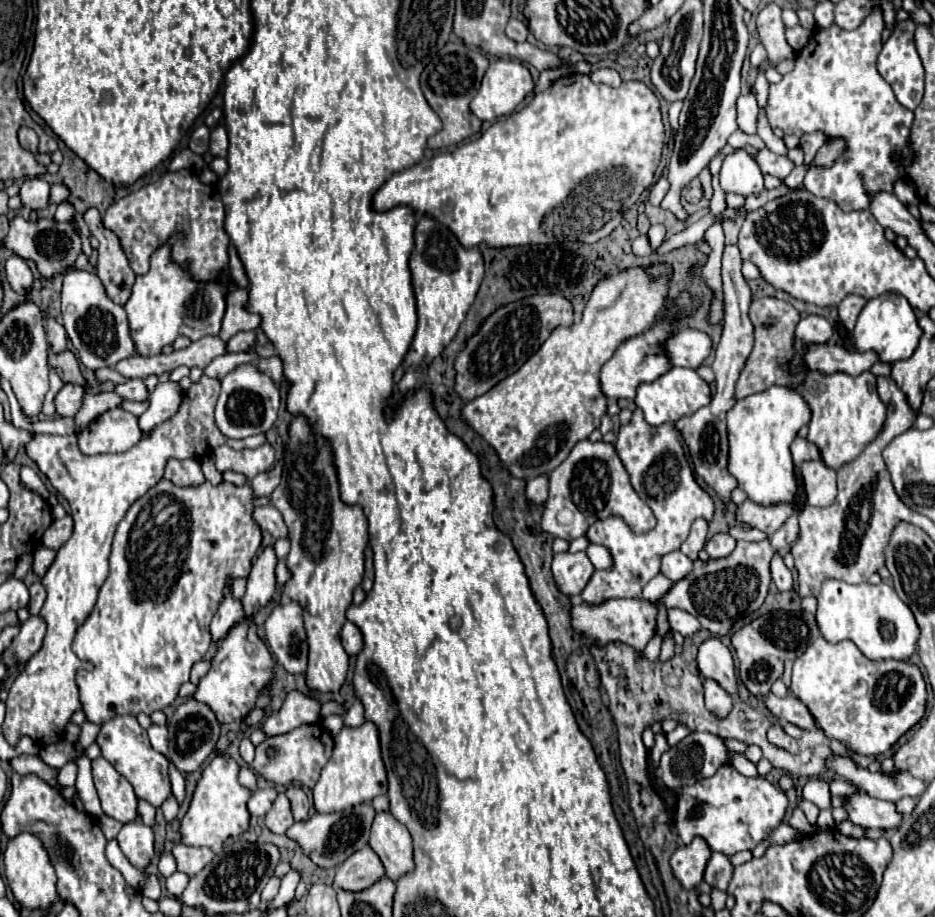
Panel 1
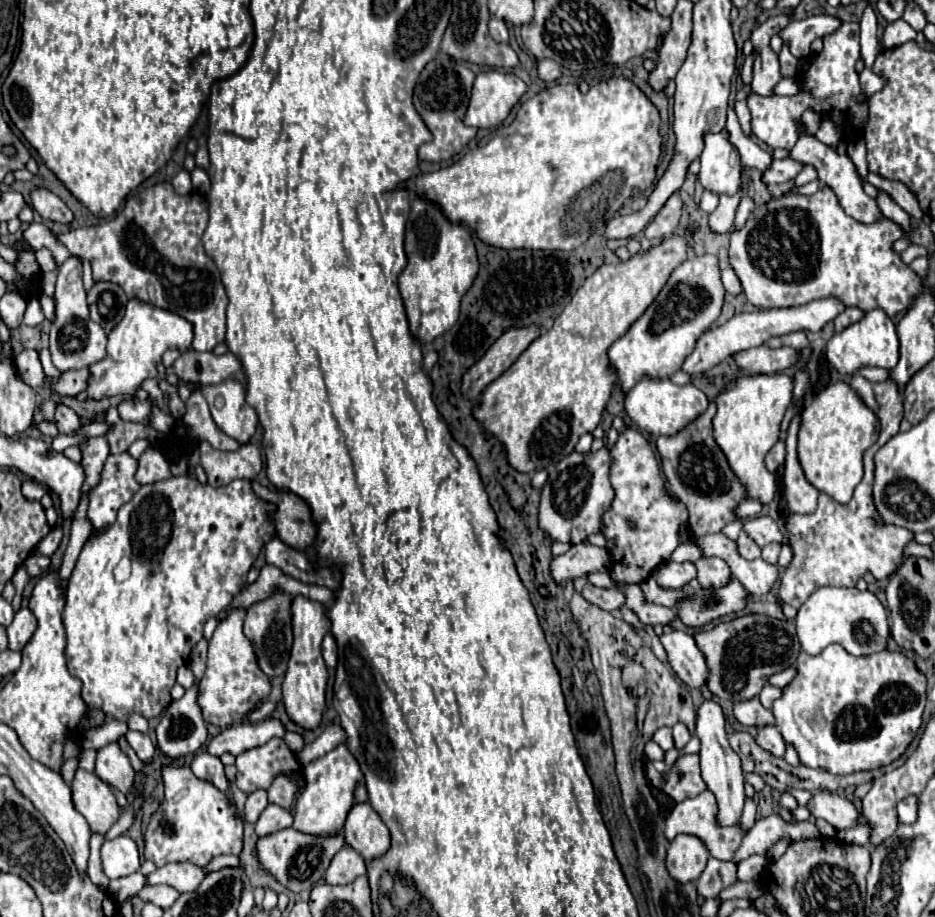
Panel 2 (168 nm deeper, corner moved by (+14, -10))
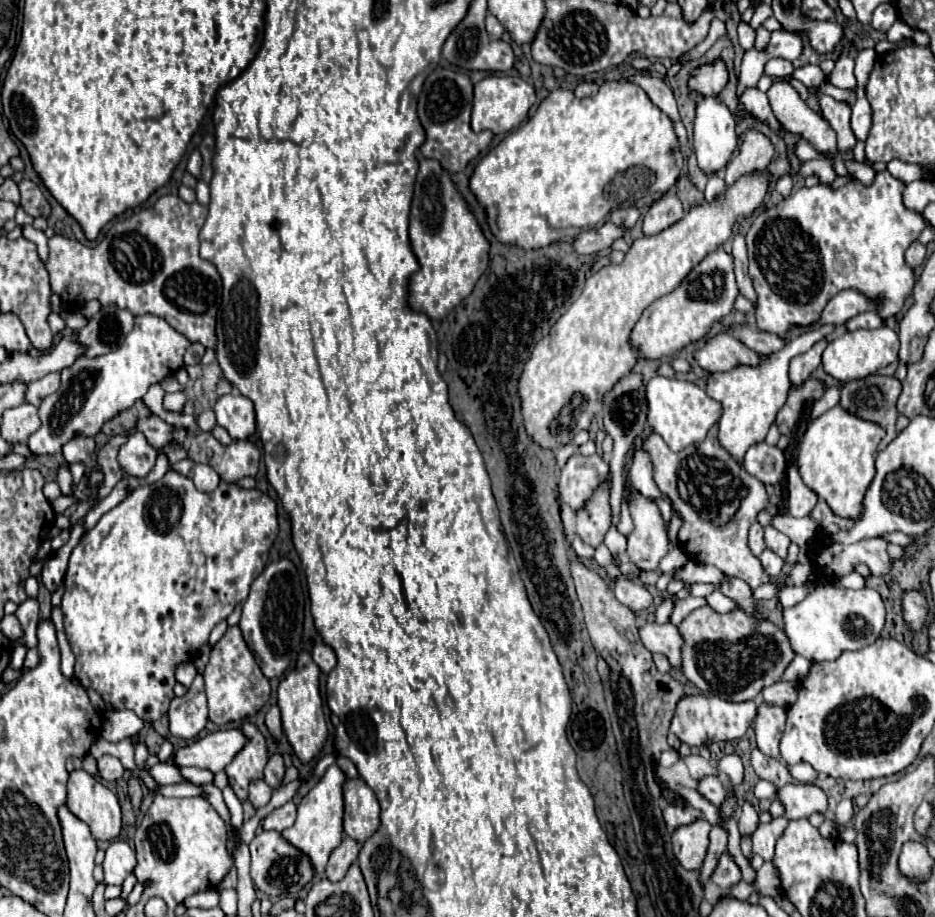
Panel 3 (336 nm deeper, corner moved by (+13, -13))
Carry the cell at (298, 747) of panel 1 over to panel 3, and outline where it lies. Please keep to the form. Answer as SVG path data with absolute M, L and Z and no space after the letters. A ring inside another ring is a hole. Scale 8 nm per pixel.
M247 723L241 727L241 731L249 737L249 745L237 753L237 757L225 767L229 785L233 787L235 795L245 801L247 799L247 787L251 781L261 781L263 779L263 769L269 759L267 743L265 737L257 731L255 725Z

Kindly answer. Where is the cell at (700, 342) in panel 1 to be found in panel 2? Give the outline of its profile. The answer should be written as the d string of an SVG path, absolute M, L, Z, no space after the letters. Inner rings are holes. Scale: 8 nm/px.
M824 298L824 300L816 300L804 306L796 306L796 308L774 308L774 310L758 310L758 312L744 312L734 316L732 320L728 320L724 326L716 328L716 330L708 330L700 336L700 340L696 342L694 352L686 358L682 370L688 374L696 374L696 372L706 372L712 366L716 366L718 362L722 362L724 358L730 358L732 354L740 352L740 350L748 350L748 348L756 348L760 344L764 344L768 338L772 336L784 336L790 332L820 332L828 322L832 322L838 314L844 312L844 304L838 298Z

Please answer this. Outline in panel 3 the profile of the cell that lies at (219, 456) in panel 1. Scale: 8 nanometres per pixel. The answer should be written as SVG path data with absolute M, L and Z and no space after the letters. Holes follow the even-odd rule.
M201 431L197 437L187 437L185 439L185 449L189 453L189 459L213 467L213 471L225 483L235 483L235 481L239 481L243 477L255 477L257 475L261 453L251 441L233 441L231 445L221 445L211 433L203 433Z

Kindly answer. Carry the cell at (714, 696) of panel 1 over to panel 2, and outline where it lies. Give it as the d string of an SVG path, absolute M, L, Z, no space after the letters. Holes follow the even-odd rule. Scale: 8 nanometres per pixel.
M706 700L698 710L698 722L696 722L696 736L702 742L700 750L700 764L702 764L702 778L708 784L710 792L716 796L718 802L718 824L720 826L734 826L740 820L742 806L744 806L744 776L742 776L742 764L738 754L730 748L726 738L726 720L722 714L722 708L714 700Z

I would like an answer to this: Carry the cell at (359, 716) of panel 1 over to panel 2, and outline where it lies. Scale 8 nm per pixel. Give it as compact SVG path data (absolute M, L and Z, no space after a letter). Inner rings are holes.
M332 724L328 726L310 746L302 748L302 752L296 756L296 760L306 766L308 762L316 760L316 758L322 758L324 754L328 754L330 750L334 750L338 744L342 744L346 740L344 736L344 730L338 726L338 724Z

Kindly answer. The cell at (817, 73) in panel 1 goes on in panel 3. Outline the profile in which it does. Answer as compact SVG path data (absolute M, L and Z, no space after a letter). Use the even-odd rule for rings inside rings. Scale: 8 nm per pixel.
M847 43L843 47L843 53L841 57L837 59L835 63L835 69L833 73L827 77L827 81L835 87L841 87L841 89L851 89L855 87L855 75L853 75L853 69L855 69L855 57L857 57L857 47L855 43Z

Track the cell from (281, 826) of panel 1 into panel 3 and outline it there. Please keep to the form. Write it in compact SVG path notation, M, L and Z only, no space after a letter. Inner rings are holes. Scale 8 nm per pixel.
M289 801L285 803L283 807L275 809L273 813L269 813L265 819L263 819L263 829L265 831L283 831L287 827L291 827L295 823L295 803Z

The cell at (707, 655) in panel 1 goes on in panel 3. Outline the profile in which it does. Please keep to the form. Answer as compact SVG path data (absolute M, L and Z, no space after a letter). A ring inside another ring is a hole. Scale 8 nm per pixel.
M655 621L653 623L645 623L639 629L639 633L641 633L643 645L651 653L663 653L663 655L667 655L669 663L675 669L681 669L685 641L683 641L679 629L673 623L665 623L665 625L659 625Z

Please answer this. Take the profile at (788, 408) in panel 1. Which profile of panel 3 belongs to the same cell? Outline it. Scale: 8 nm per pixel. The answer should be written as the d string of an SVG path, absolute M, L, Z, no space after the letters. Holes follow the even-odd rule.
M825 325L817 331L809 331L801 337L793 337L785 345L785 349L767 355L761 361L761 365L757 365L757 367L741 365L727 373L711 373L711 377L707 381L707 395L711 399L719 401L723 407L721 417L719 417L719 443L733 455L733 459L737 463L743 463L743 457L749 447L765 441L769 427L775 423L779 409L785 405L789 389L791 389L791 381L789 381L789 373L787 373L789 361L795 355L809 351L813 347L813 343L823 339L834 328L833 325Z

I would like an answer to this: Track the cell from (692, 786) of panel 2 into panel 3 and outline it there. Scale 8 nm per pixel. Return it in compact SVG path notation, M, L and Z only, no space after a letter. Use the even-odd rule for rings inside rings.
M703 777L697 783L697 791L711 803L711 805L719 805L725 797L725 787L719 781L719 777Z

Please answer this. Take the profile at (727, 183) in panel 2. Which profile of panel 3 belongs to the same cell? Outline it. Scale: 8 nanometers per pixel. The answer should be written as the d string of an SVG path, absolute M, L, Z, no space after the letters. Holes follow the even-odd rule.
M703 97L697 101L697 117L695 117L695 141L693 149L699 161L699 167L705 175L715 175L725 171L733 153L737 151L737 133L735 133L735 117L721 103L721 99Z

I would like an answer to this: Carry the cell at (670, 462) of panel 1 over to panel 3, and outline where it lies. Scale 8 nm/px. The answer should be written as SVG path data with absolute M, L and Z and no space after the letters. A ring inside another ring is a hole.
M633 489L629 513L635 529L627 537L627 555L643 571L657 571L659 561L669 553L667 525L657 503Z

